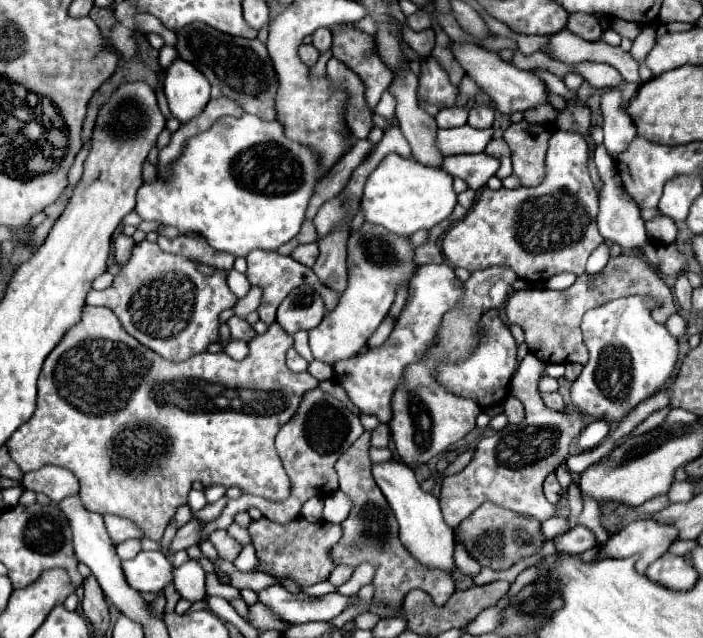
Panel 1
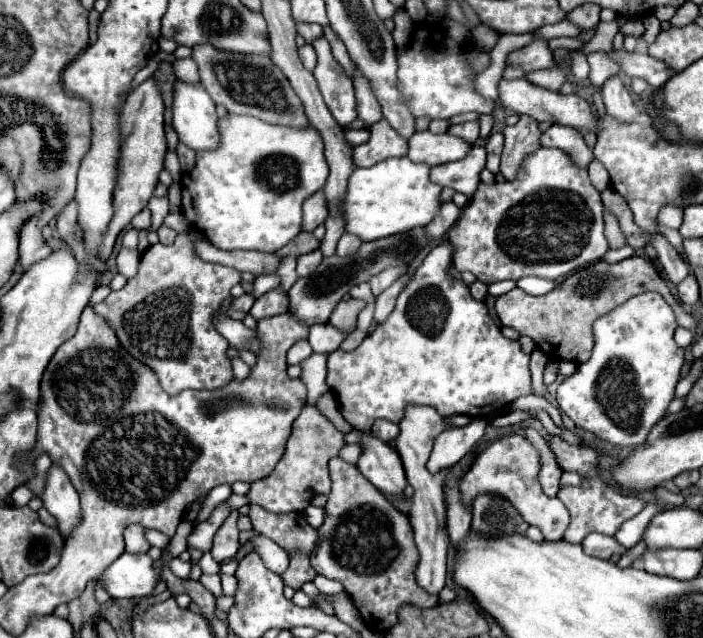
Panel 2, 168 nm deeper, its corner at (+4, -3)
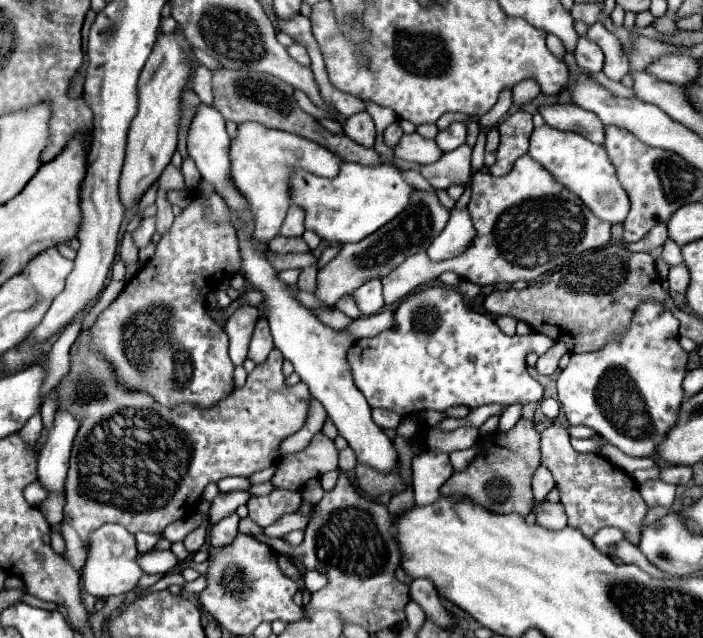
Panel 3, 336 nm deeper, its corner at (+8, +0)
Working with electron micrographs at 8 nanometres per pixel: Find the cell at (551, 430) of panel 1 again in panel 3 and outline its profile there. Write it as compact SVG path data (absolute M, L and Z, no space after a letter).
M534 502L534 510L538 512L538 524L552 530L562 530L568 526L566 512L562 504L548 504L548 502Z

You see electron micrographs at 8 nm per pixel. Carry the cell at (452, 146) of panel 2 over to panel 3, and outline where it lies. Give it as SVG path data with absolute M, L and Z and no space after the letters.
M404 134L398 142L398 148L394 148L394 156L400 160L410 160L418 164L430 164L442 156L440 148L434 140L424 140L420 134Z

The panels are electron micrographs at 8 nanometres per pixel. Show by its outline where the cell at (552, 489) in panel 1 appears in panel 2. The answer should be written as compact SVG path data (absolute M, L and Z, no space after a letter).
M526 427L524 429L526 437L532 441L532 445L540 451L542 455L542 469L540 469L540 485L542 485L542 491L548 495L548 497L556 497L558 489L560 489L560 477L562 477L562 469L558 467L550 447L546 445L546 441L540 437L540 433L532 427Z

